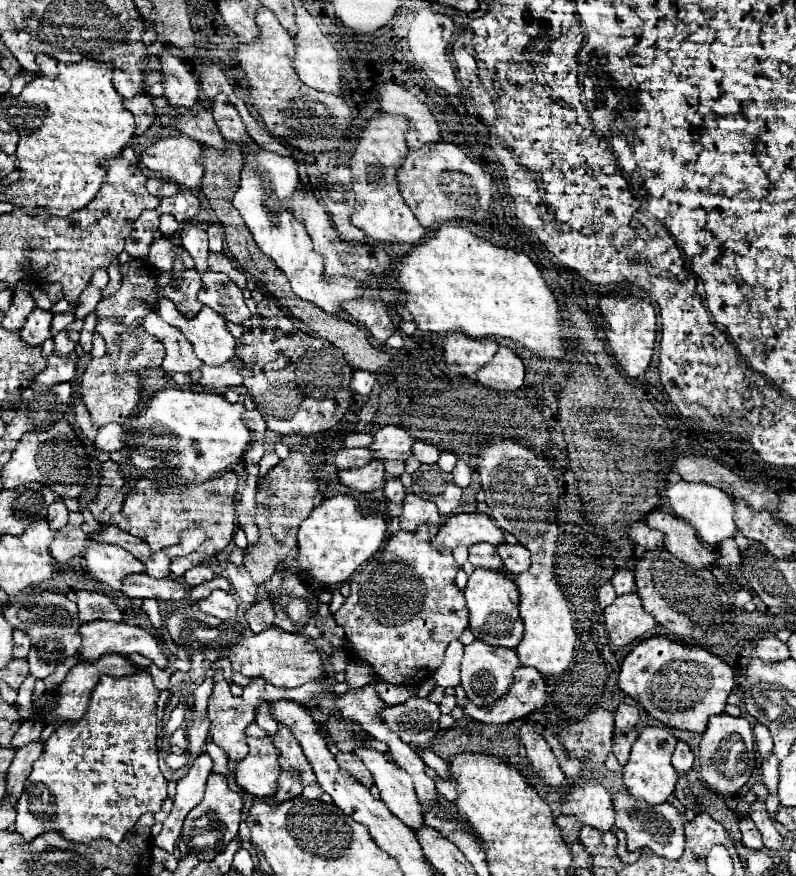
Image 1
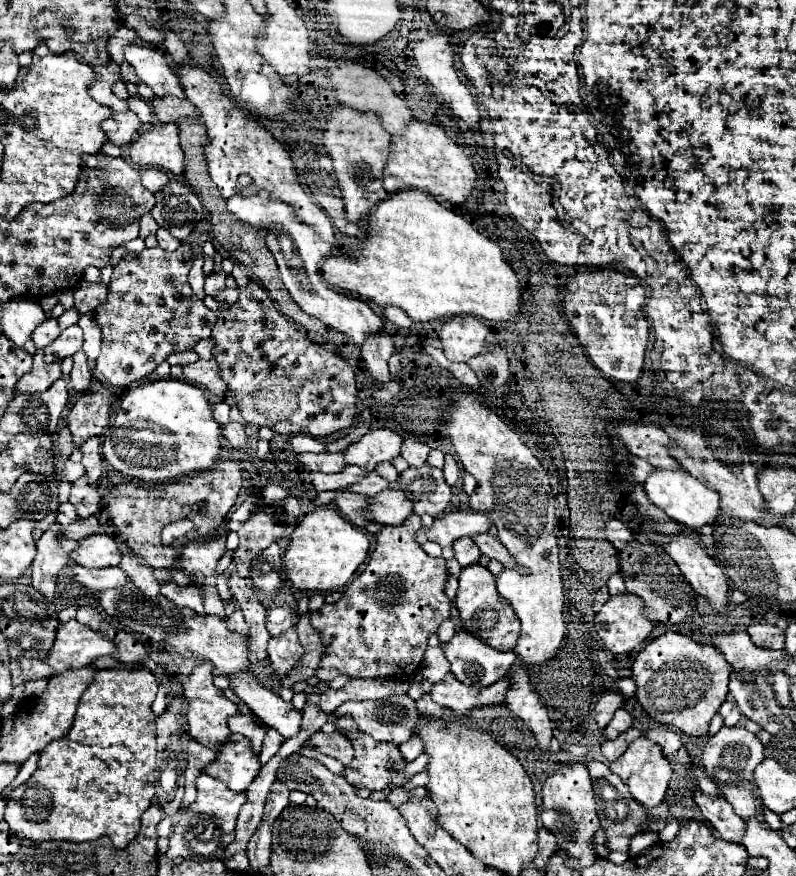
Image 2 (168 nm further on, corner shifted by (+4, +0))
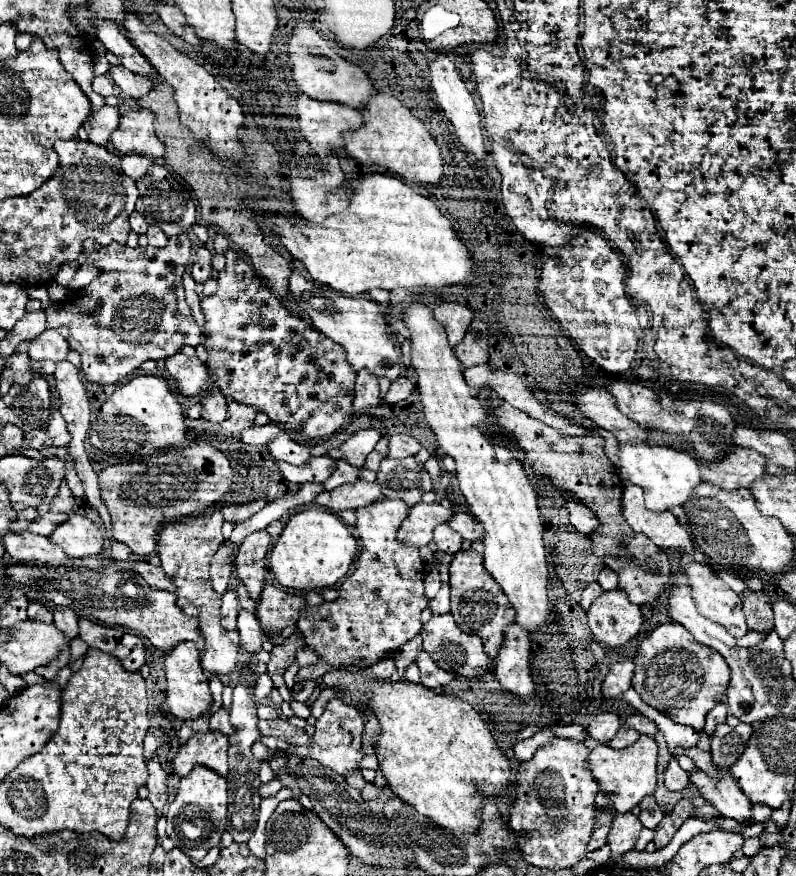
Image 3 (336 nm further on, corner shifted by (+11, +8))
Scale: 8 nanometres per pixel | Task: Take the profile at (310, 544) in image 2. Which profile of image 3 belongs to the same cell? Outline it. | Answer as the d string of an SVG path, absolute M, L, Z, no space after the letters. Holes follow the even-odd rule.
M320 507L304 509L290 517L270 553L270 569L278 583L296 591L322 591L336 585L356 557L356 539L336 513Z

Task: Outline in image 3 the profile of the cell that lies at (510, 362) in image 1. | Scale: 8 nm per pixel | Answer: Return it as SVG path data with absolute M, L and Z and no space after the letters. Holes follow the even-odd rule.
M474 319L460 345L454 347L456 357L464 367L488 363L488 329L480 319Z

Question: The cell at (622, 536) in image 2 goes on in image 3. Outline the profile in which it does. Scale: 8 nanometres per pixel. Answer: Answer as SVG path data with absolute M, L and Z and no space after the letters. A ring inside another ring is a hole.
M578 501L566 503L566 509L568 509L570 525L572 525L576 531L584 533L584 535L592 533L592 531L600 525L598 519L596 519L596 515L594 515L586 505L582 505L582 503L578 503Z

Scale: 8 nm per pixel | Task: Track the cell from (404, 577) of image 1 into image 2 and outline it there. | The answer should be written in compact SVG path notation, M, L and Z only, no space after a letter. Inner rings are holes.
M411 515L399 527L383 527L377 535L377 547L369 557L365 569L351 581L337 603L325 603L319 611L311 613L311 625L321 631L323 643L327 645L325 657L317 669L317 677L331 681L337 675L361 677L361 679L389 679L401 675L413 675L427 649L427 641L437 633L439 625L451 619L451 599L445 593L449 579L447 561L443 557L427 555L415 541L415 533L421 529L419 515Z

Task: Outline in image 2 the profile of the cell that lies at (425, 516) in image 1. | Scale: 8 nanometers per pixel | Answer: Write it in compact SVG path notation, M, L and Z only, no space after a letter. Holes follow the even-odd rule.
M385 489L385 493L379 493L369 499L369 513L367 517L381 523L381 525L401 525L409 515L413 513L411 501L405 497L403 491Z

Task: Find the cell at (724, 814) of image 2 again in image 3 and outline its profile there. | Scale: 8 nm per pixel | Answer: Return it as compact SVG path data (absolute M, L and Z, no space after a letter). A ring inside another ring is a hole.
M670 759L666 771L664 771L664 785L668 791L682 791L690 785L688 773L678 765L676 759Z

